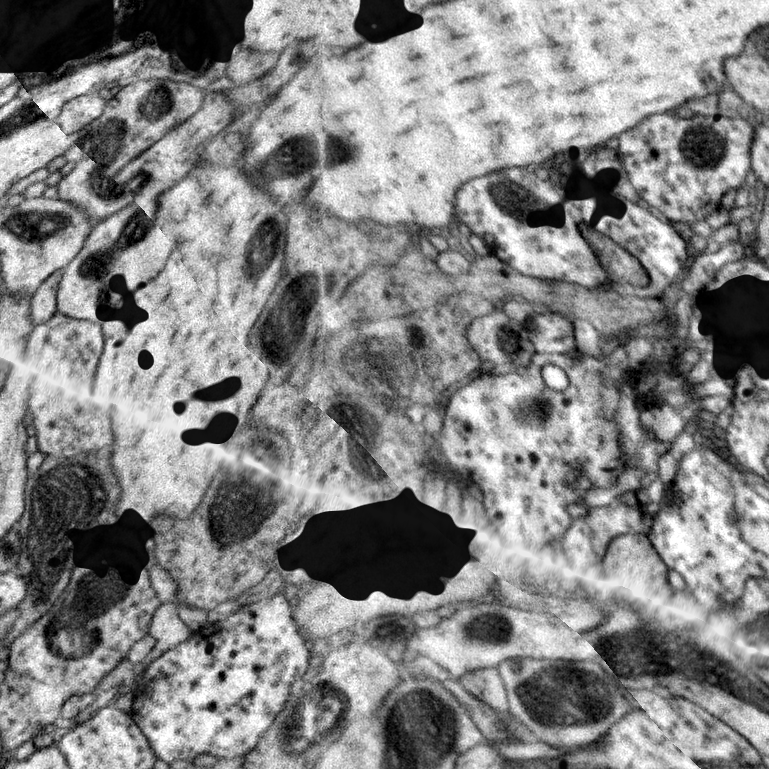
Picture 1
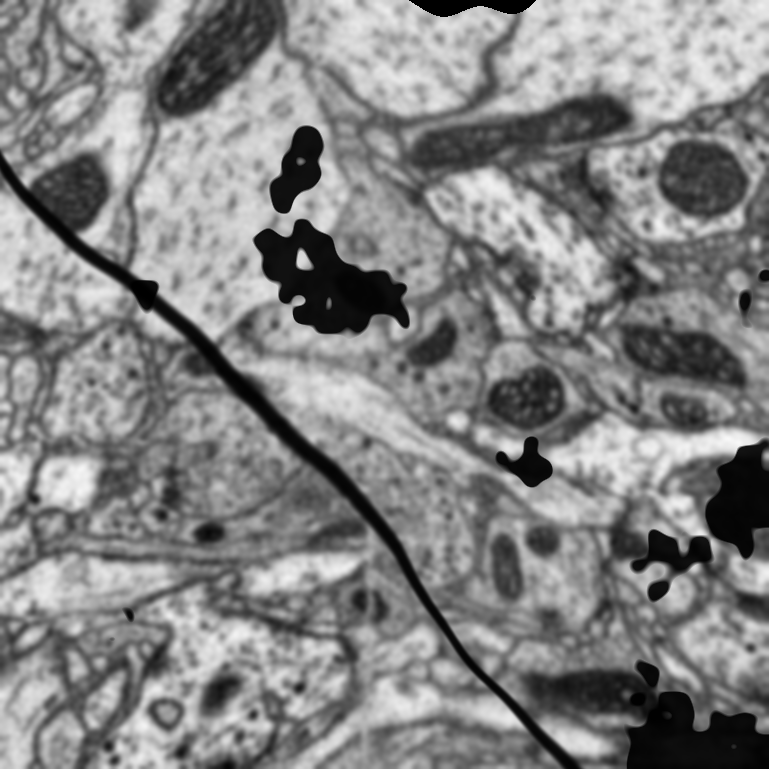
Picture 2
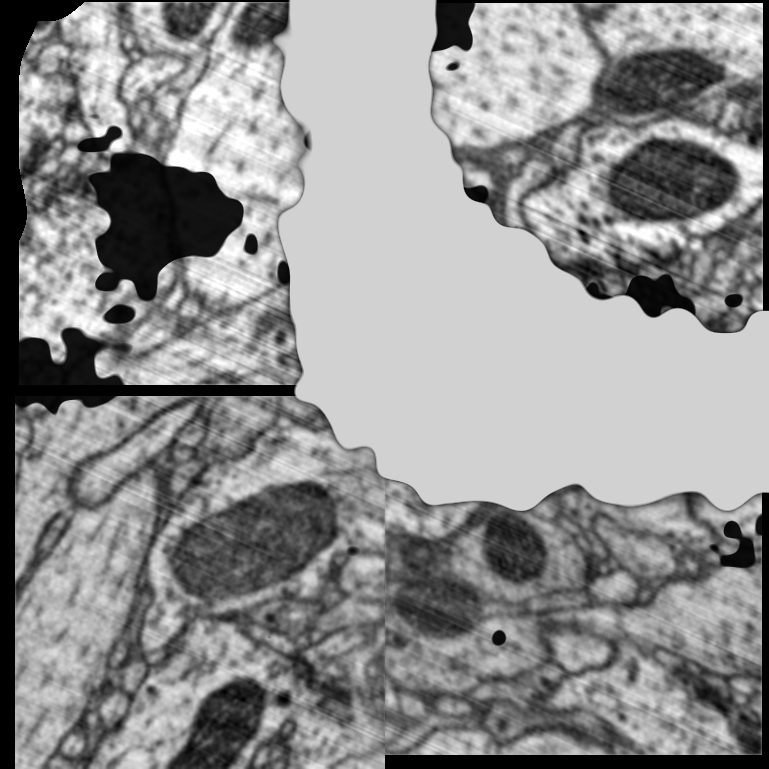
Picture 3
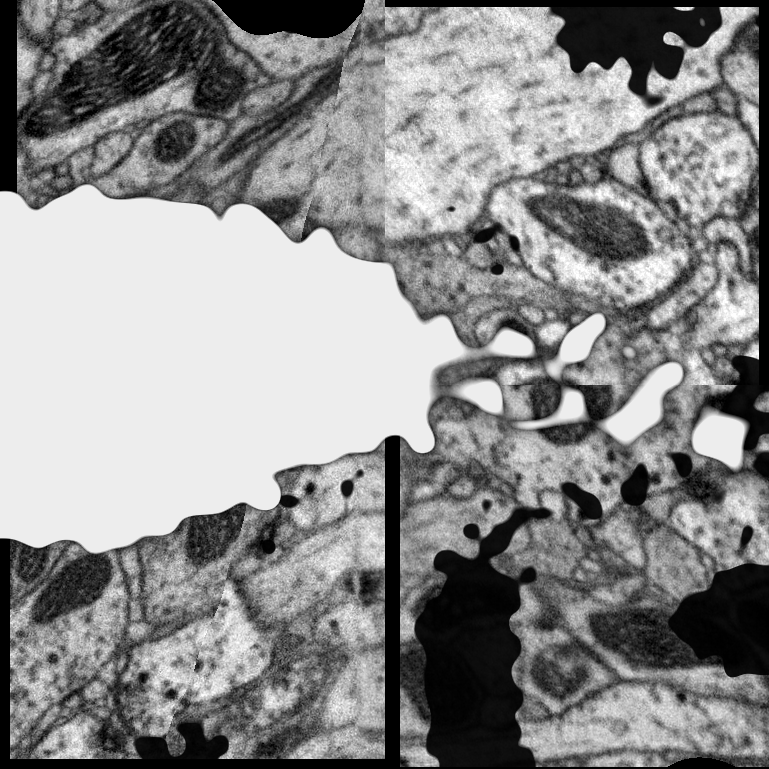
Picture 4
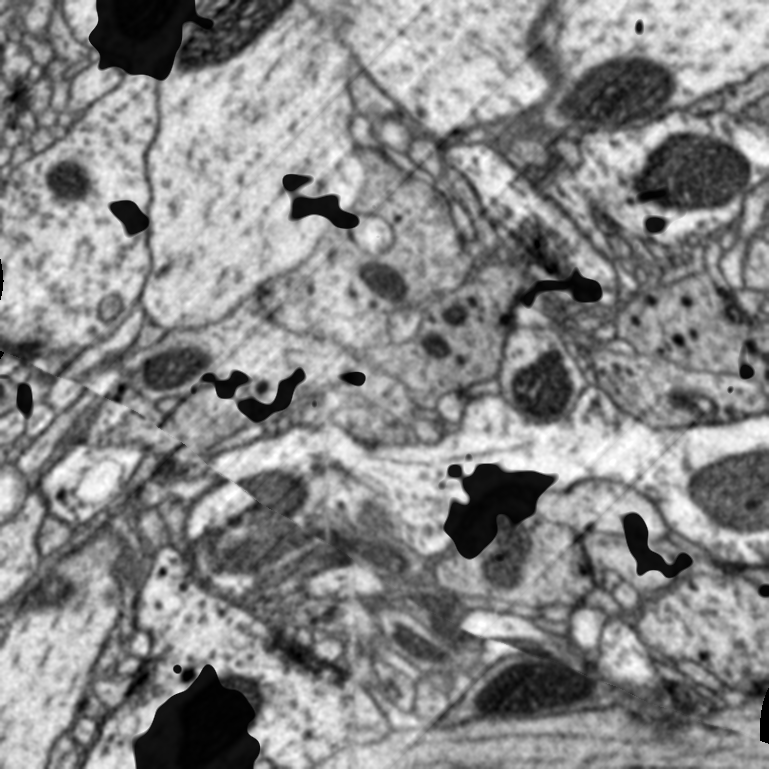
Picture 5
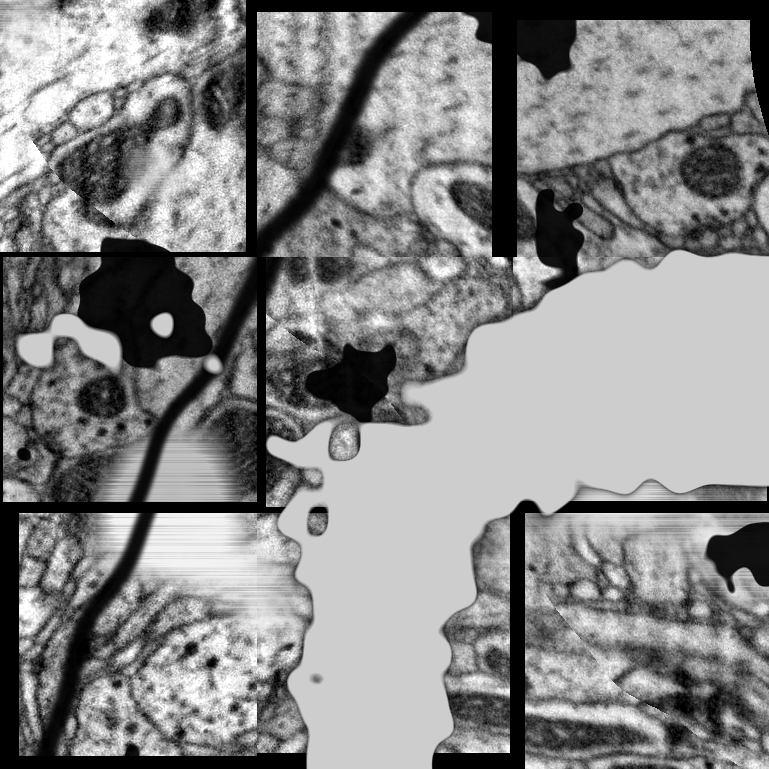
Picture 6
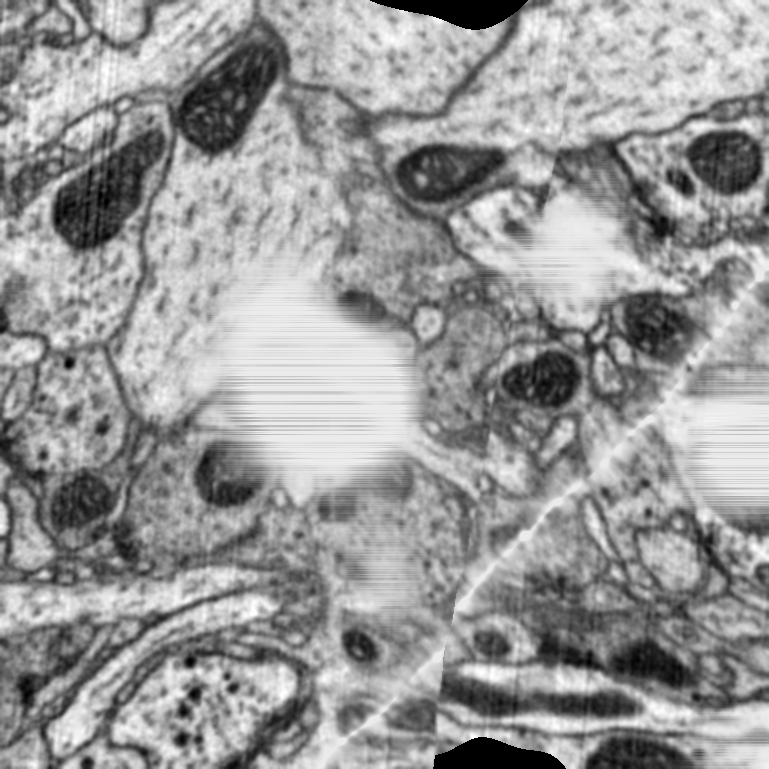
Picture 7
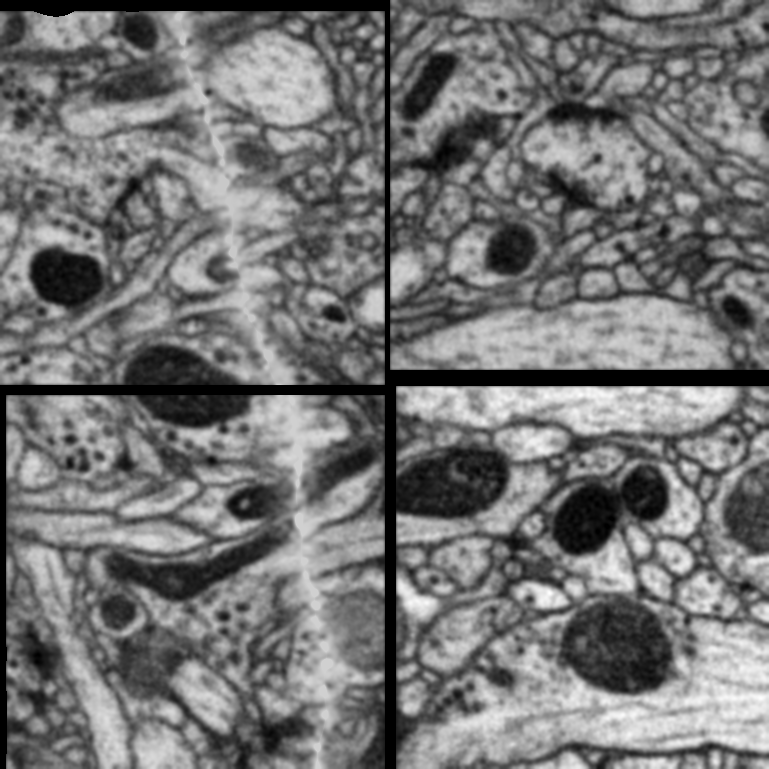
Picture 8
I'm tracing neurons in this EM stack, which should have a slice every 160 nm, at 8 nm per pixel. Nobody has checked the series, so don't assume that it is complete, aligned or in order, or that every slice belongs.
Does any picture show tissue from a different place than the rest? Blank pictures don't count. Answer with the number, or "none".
8

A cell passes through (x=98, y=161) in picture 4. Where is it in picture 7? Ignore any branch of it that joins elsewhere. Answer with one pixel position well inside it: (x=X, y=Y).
(x=87, y=134)

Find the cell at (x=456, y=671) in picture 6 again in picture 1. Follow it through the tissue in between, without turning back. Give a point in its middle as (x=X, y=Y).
(x=487, y=684)

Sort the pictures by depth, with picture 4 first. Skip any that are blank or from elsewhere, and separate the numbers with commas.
4, 1, 6, 7, 2, 5, 3

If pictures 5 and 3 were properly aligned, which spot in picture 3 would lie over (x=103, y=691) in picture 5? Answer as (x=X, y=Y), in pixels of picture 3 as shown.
(x=103, y=695)

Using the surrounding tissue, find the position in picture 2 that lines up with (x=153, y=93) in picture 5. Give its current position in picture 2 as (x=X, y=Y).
(x=143, y=105)

